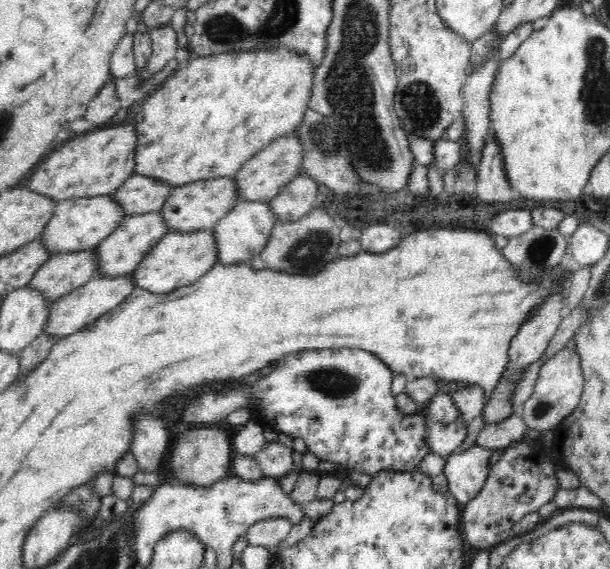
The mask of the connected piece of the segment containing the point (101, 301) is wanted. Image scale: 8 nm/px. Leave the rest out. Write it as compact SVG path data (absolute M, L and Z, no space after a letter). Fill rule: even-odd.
M133 273L118 275L117 277L97 275L86 284L57 298L50 306L48 322L46 326L44 326L43 332L52 335L54 339L58 340L59 338L71 335L87 327L91 322L99 319L103 314L116 308L116 306L118 306L127 296L132 294L132 291L135 289L134 282L132 282L132 276Z

